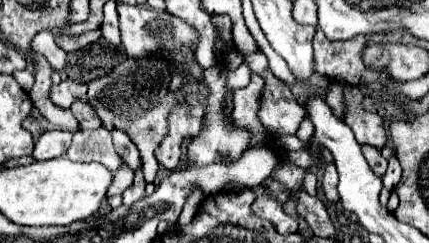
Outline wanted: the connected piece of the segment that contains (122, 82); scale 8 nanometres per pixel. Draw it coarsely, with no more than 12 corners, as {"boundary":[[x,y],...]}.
{"boundary":[[159,55],[127,59],[89,83],[65,79],[61,109],[89,101],[105,129],[137,143],[145,181],[167,135],[171,67]]}

